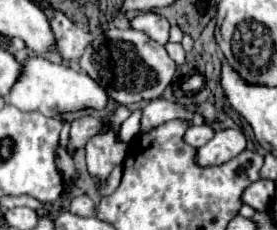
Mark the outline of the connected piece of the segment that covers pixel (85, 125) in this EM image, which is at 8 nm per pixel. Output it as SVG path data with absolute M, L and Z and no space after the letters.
M92 115L74 119L71 123L70 139L68 139L66 149L68 149L70 153L74 153L74 151L78 151L78 149L84 149L86 143L88 143L88 139L90 139L92 135L96 135L100 129L102 129L102 123L100 123L98 119L94 119Z

